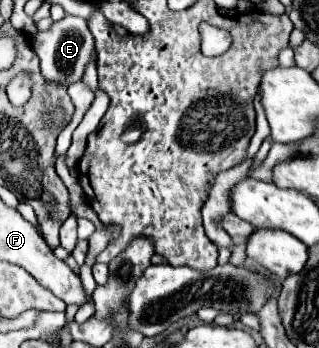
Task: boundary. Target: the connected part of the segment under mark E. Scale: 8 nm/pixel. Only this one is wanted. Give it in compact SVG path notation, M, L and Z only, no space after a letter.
M65 16L63 20L55 22L51 26L51 30L35 34L35 38L31 42L31 48L41 60L43 78L49 80L49 82L61 84L61 86L69 86L69 84L81 80L81 76L85 72L85 66L91 62L93 36L91 36L91 32L87 28L87 22L83 18Z

